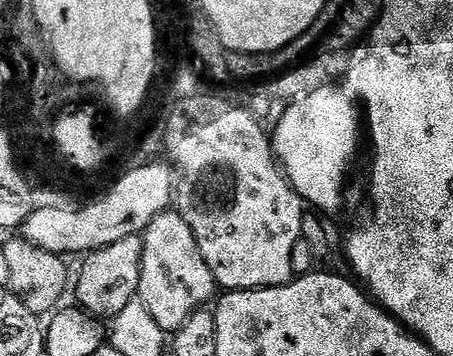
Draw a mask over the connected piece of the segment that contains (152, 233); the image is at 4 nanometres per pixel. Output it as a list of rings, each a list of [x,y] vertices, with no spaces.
[[[168,211],[157,215],[153,223],[143,230],[143,265],[140,271],[140,287],[137,297],[145,305],[147,311],[157,321],[157,326],[164,331],[180,329],[197,310],[208,304],[211,296],[214,298],[217,293],[215,276],[209,271],[209,263],[205,263],[205,255],[197,247],[197,239],[193,231],[189,231],[189,223],[177,211]]]

